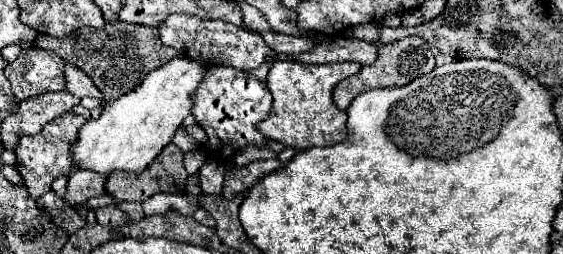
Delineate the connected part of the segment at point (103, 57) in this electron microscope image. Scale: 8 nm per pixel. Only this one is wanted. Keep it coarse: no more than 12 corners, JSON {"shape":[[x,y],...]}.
{"shape":[[107,22],[71,38],[39,34],[107,100],[183,52],[155,28]]}

